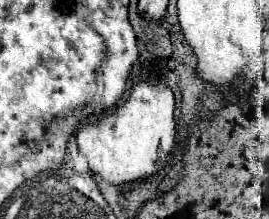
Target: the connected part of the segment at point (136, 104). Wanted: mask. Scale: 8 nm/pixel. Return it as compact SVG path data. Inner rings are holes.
M142 79L130 97L94 123L78 129L78 149L86 155L90 171L108 183L128 183L154 175L174 145L174 93L158 79Z

